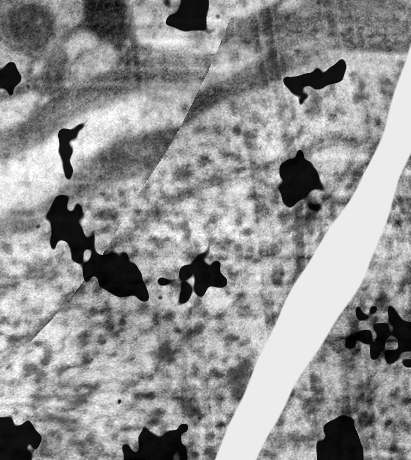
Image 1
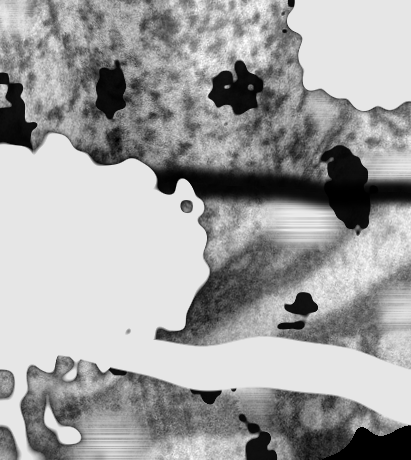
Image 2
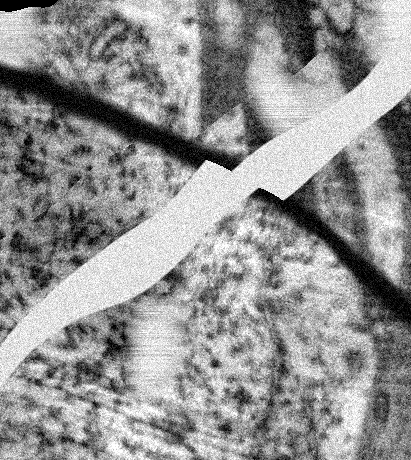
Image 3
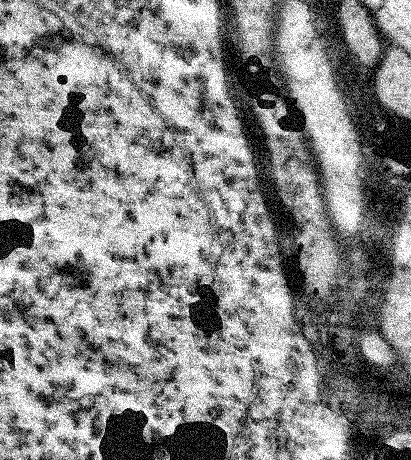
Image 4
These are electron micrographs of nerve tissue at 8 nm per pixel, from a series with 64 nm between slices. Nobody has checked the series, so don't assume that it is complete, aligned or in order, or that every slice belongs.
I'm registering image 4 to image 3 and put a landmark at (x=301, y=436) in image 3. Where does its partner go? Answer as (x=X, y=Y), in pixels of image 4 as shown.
(x=276, y=456)

